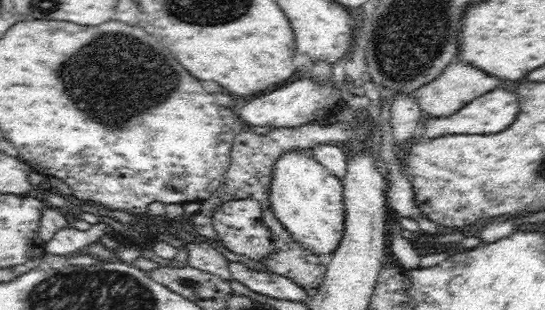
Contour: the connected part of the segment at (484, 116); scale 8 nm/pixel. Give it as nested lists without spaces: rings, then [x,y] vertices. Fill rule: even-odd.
[[[495,88],[479,98],[469,101],[463,108],[460,108],[451,114],[451,116],[437,116],[437,118],[429,118],[424,123],[425,140],[433,140],[446,134],[497,134],[505,128],[511,126],[511,122],[515,122],[515,116],[519,114],[519,102],[517,102],[517,94],[503,90],[503,88]]]

